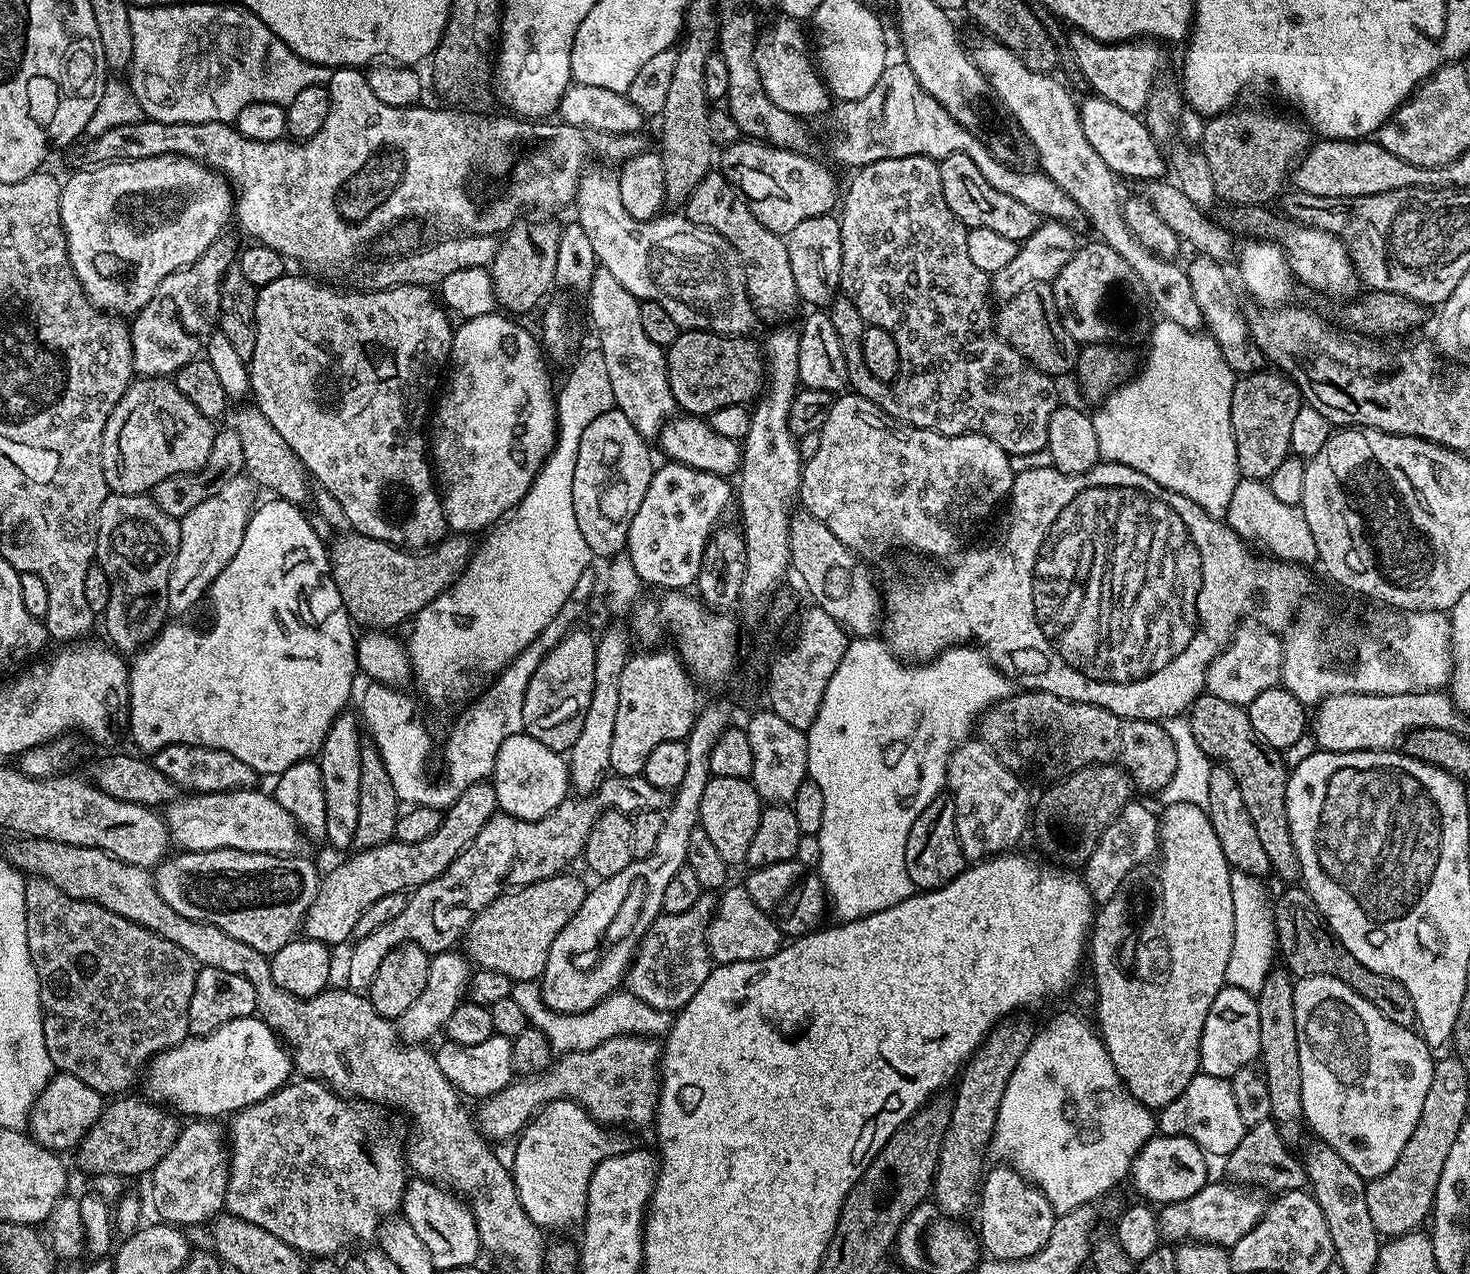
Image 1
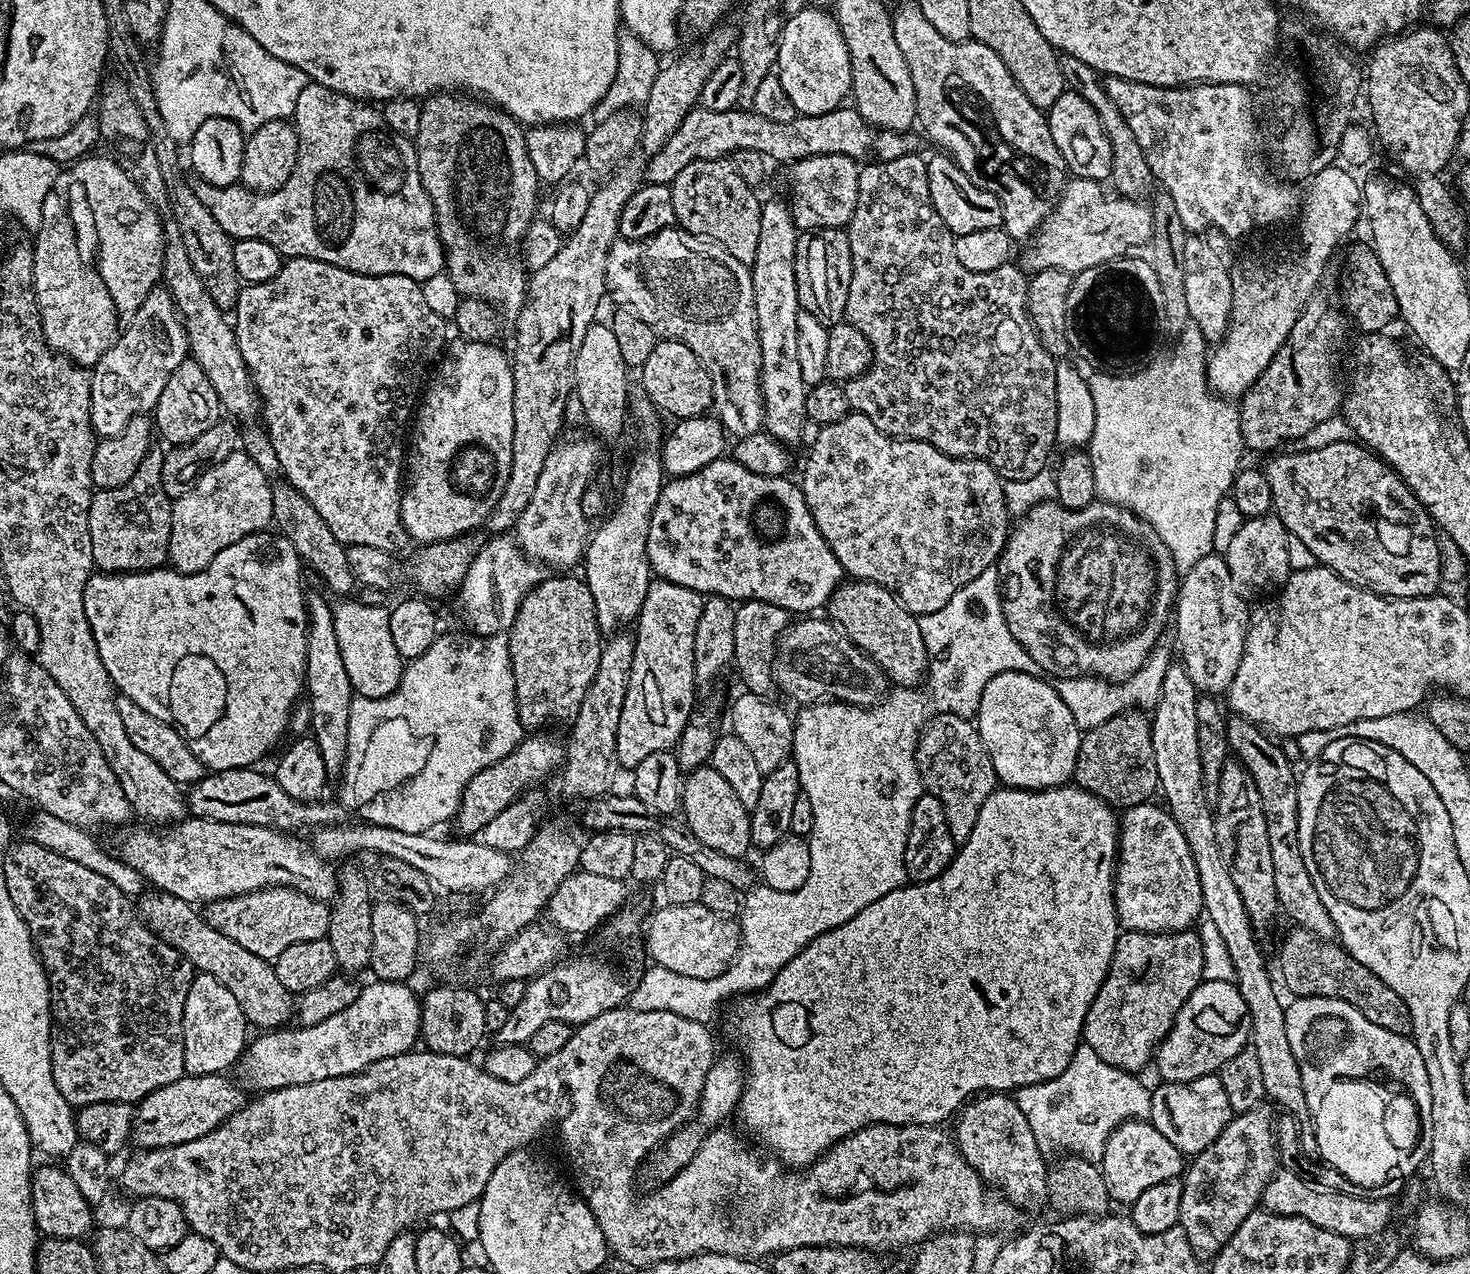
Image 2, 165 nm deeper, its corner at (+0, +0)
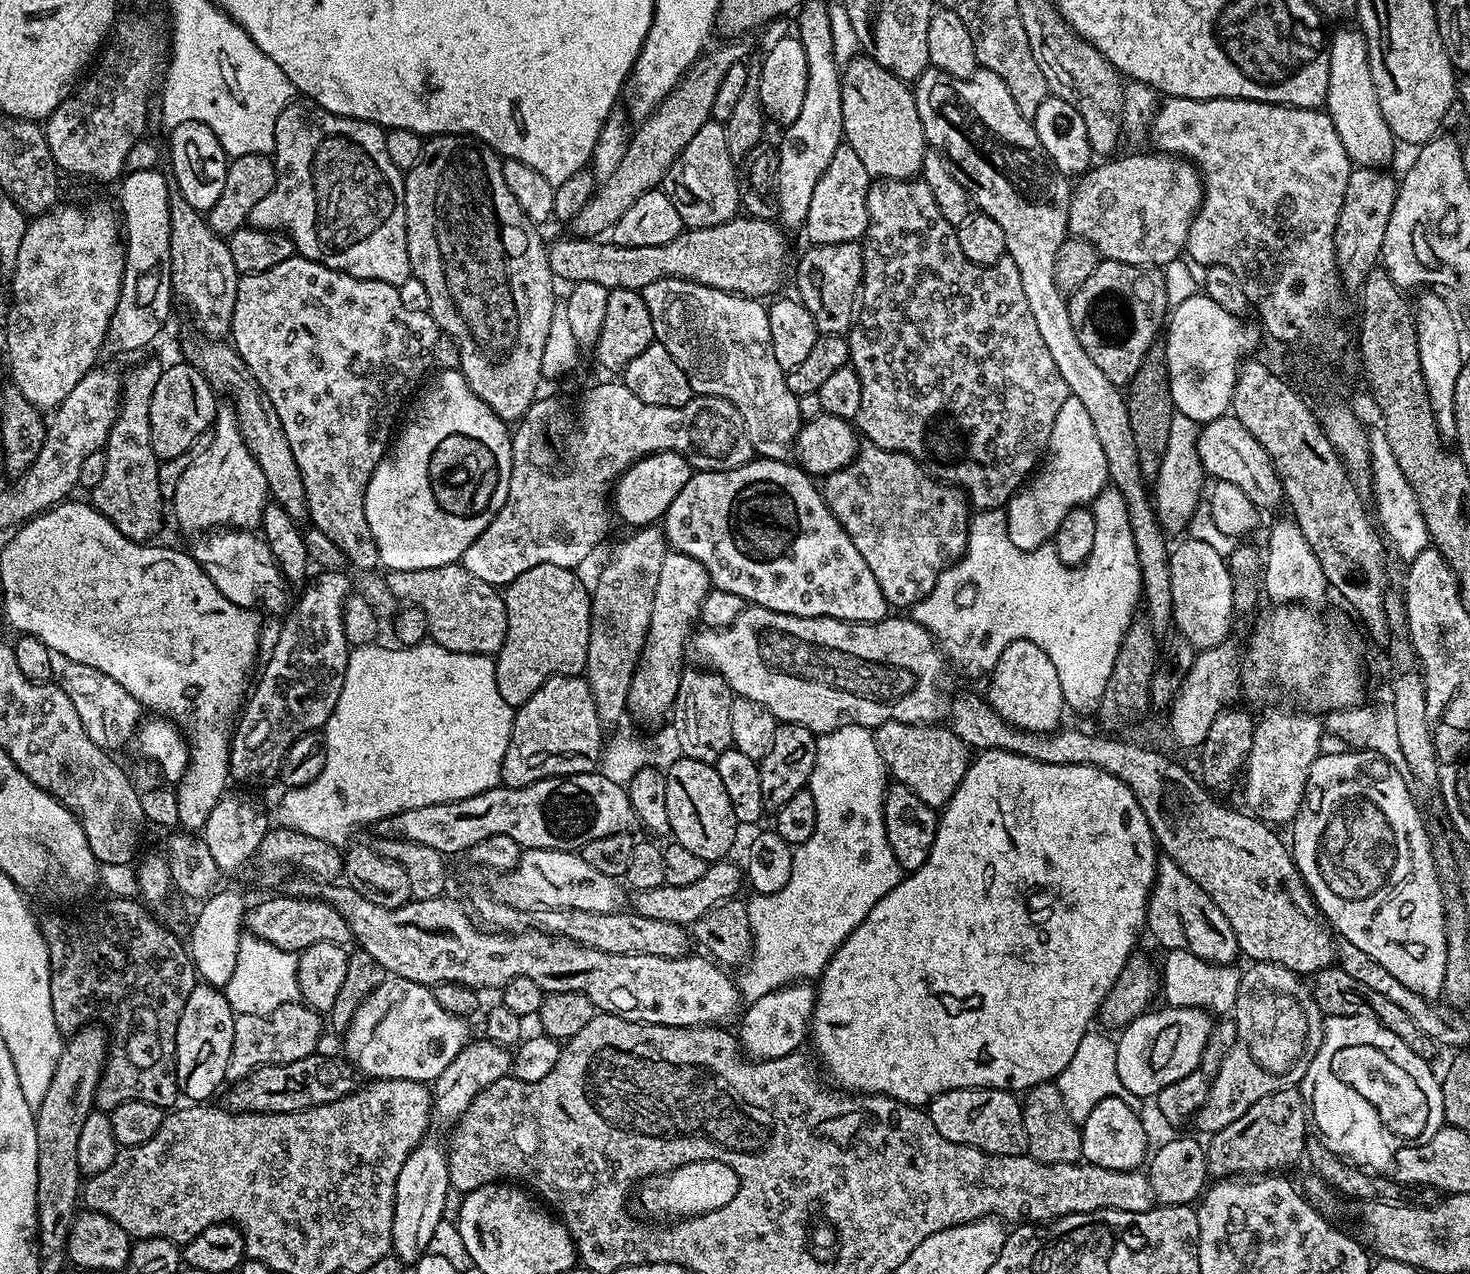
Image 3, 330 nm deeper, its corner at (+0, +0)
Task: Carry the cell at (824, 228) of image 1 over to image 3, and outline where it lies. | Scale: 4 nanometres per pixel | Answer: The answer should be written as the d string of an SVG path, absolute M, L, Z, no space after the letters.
M859 243L818 244L809 249L796 268L798 299L816 319L817 333L847 333L858 308L860 283L864 277L864 249Z

